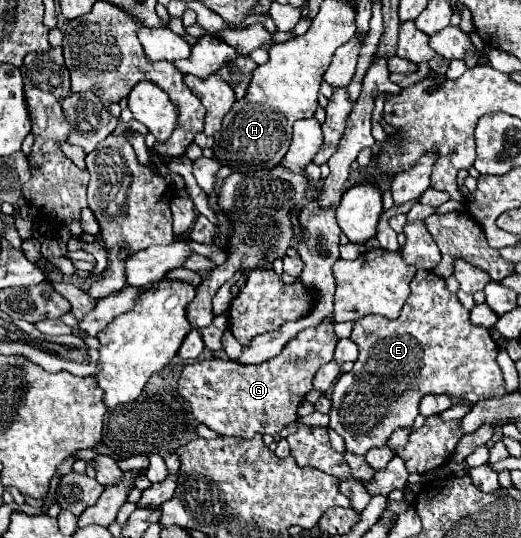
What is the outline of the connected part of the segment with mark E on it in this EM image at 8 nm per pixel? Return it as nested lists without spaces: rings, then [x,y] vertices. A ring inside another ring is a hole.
[[[418,269],[410,283],[410,297],[406,299],[398,319],[382,319],[378,315],[368,315],[356,321],[350,339],[358,345],[360,357],[350,373],[340,375],[332,391],[330,409],[330,429],[334,429],[346,441],[346,451],[356,455],[366,455],[372,447],[382,447],[388,437],[400,427],[412,427],[420,399],[428,393],[444,393],[468,403],[478,403],[488,397],[504,395],[504,377],[496,363],[498,345],[490,337],[486,327],[474,325],[470,321],[470,311],[466,311],[458,297],[446,289],[442,277],[434,271]]]

